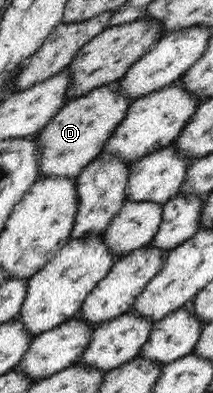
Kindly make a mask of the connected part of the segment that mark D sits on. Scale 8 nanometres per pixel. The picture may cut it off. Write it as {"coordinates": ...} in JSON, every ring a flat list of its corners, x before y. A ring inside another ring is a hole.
{"coordinates":[[104,84,92,89,84,95,69,99,66,105,52,117,52,121,36,136,42,144,42,157,40,157,40,175,42,177,56,176,76,178,82,170,103,151,106,141,112,137,124,117,132,98,122,92,122,84]]}

